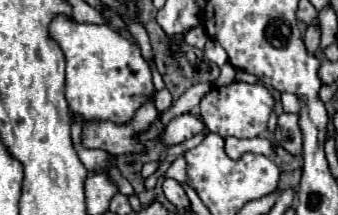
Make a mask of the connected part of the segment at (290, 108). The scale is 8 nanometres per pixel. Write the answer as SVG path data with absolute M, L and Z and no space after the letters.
M283 93L283 95L281 95L281 103L286 113L298 114L300 111L299 100L297 96L293 94Z

